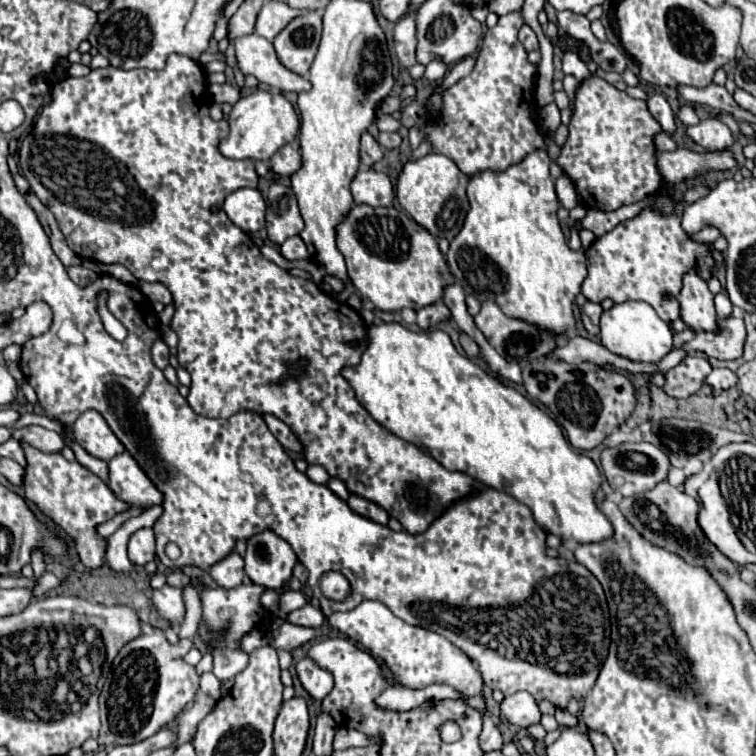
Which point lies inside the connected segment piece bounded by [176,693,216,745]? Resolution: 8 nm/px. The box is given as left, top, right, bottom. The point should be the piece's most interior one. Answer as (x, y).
(187, 722)

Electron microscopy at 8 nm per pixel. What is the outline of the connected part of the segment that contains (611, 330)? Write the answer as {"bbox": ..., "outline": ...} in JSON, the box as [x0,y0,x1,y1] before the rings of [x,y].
{"bbox":[600,301,672,363],"outline":[[[628,301],[614,305],[612,309],[604,311],[600,317],[600,343],[622,357],[634,359],[634,361],[644,361],[644,363],[654,363],[662,359],[670,349],[672,349],[672,331],[670,327],[646,305],[644,301]]]}

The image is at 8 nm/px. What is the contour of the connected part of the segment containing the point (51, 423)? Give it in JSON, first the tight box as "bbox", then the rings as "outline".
{"bbox":[10,413,62,431],"outline":[[[22,413],[18,417],[18,421],[10,427],[10,431],[16,431],[16,429],[22,429],[22,427],[28,427],[28,425],[40,425],[40,427],[46,427],[46,429],[54,429],[54,431],[62,431],[62,425],[52,419],[52,417],[46,417],[46,415],[36,415],[36,413]]]}

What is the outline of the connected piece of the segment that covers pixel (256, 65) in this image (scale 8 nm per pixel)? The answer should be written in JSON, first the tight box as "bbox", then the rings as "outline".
{"bbox":[234,33,310,93],"outline":[[[252,33],[234,41],[238,67],[244,75],[254,75],[262,85],[278,91],[302,93],[310,89],[310,81],[286,69],[276,57],[274,45],[264,37]]]}

